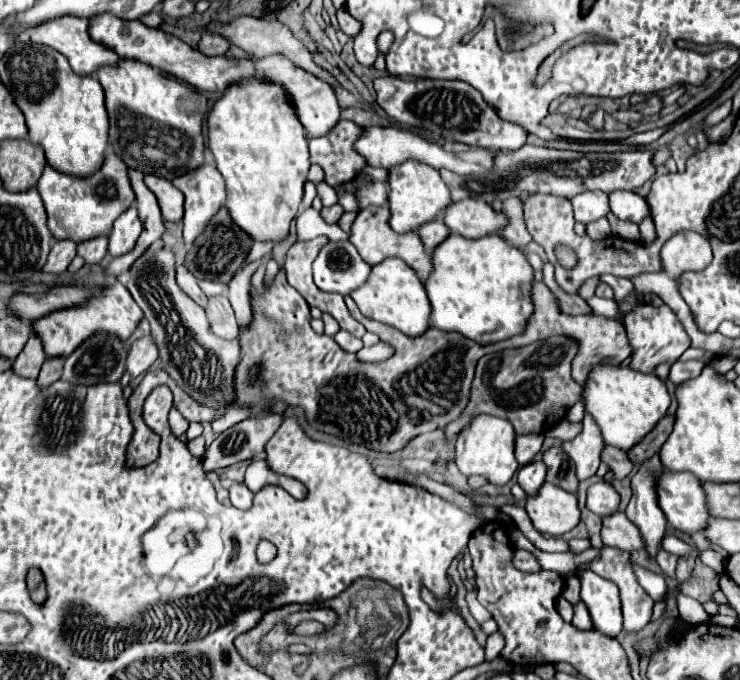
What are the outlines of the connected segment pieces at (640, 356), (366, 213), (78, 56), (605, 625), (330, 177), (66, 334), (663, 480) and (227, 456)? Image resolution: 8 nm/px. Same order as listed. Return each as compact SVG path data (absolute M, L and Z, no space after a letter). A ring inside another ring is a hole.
M647 302L637 304L631 312L627 312L623 316L623 326L627 330L627 338L629 338L629 344L633 348L629 368L639 370L639 372L653 372L663 362L667 362L667 364L677 362L679 356L691 344L689 336L685 334L683 326L681 326L681 322L673 314L673 310L669 306L665 306L665 304L661 304L659 308L647 304Z
M369 206L369 208L361 210L361 212L357 214L355 222L353 222L351 238L349 238L349 240L357 246L361 258L363 258L367 264L379 264L379 262L383 262L385 258L395 256L395 258L405 260L405 262L415 270L415 274L419 276L421 282L425 282L427 276L429 276L431 270L433 270L431 254L425 250L425 246L423 246L423 242L421 242L421 238L419 238L417 232L407 232L407 234L397 234L397 232L393 232L393 228L389 226L389 208L387 208L387 206Z
M63 16L63 18L57 18L57 20L49 20L47 24L41 24L39 28L31 28L31 30L21 32L19 40L27 42L27 44L45 44L45 46L61 52L69 60L73 72L79 74L79 76L95 76L99 68L117 66L123 60L111 48L105 48L103 44L91 40L89 20L77 18L77 16Z
M591 570L581 574L581 600L587 604L593 628L615 638L623 628L619 589L613 582L603 580Z
M333 132L313 138L309 142L309 154L311 162L325 170L325 182L329 186L337 186L355 178L359 170L367 166L367 160L355 152L353 140L349 140L349 136L333 136Z
M117 280L113 286L103 286L103 292L95 296L95 300L87 300L87 304L79 304L79 308L61 308L59 312L51 312L51 316L43 316L31 322L31 332L43 342L43 350L47 358L67 358L83 340L89 340L95 332L115 334L119 340L127 340L143 320L141 308L131 298L131 292Z
M663 472L657 478L659 506L669 524L685 534L703 532L711 520L703 484L689 472Z
M281 416L247 418L223 434L219 434L203 456L205 470L221 470L229 464L249 460L264 452L265 444L277 432L283 422Z

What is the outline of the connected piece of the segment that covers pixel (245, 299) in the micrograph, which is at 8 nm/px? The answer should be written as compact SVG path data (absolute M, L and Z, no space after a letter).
M247 264L241 272L233 276L229 282L229 302L235 310L237 324L247 326L251 322L251 302L249 302L249 290L251 290L251 276L261 264Z

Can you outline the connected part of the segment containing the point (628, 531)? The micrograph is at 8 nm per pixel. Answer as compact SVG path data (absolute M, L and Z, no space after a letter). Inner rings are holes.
M615 512L615 516L603 518L601 538L605 546L619 548L625 552L643 550L643 538L639 536L639 528L625 516L625 512Z

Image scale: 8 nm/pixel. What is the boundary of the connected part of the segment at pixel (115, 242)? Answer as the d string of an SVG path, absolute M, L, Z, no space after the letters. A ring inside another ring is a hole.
M133 206L127 212L123 212L113 224L113 230L109 234L109 254L117 258L131 252L131 248L135 248L139 240L141 230L143 230L143 224L137 216L137 208Z

